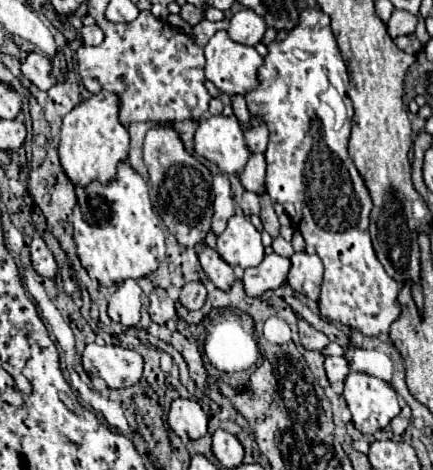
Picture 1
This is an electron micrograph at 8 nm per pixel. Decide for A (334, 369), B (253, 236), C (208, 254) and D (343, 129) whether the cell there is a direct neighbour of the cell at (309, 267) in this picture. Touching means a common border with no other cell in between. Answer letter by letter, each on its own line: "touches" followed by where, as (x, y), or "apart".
A: apart
B: apart
C: apart
D: touches (323, 270)

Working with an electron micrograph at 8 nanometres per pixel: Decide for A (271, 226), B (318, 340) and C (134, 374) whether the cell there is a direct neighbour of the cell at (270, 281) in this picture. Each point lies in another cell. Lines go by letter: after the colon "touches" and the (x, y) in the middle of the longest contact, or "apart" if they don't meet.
A: apart
B: apart
C: apart

